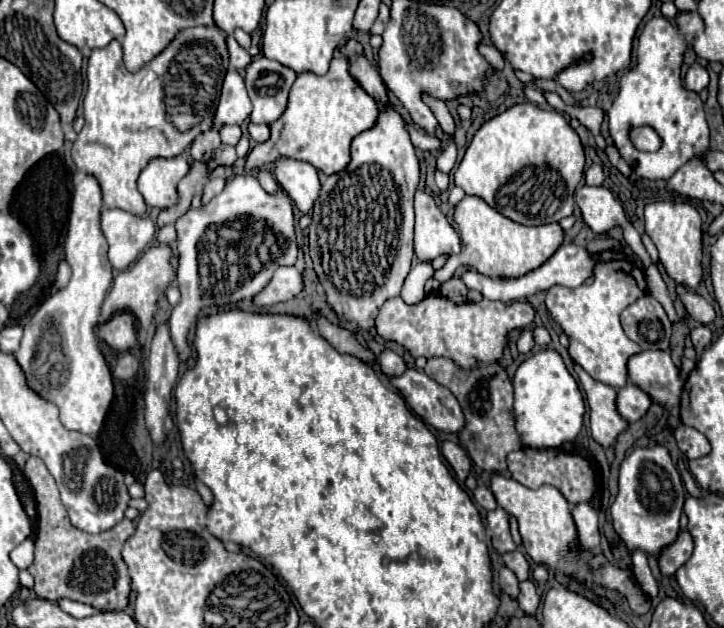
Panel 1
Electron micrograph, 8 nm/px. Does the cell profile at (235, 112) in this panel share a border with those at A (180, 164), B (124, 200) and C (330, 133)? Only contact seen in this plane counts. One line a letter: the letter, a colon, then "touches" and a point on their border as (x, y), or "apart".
A: apart
B: touches (219, 98)
C: apart

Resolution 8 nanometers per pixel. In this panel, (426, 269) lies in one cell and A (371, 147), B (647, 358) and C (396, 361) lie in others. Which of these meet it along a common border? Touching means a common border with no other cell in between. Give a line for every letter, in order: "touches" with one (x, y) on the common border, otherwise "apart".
A: touches (405, 279)
B: apart
C: apart

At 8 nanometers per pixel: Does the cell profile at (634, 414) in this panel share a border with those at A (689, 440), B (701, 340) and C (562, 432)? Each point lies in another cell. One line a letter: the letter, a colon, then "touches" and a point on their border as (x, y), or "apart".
A: apart
B: apart
C: apart

